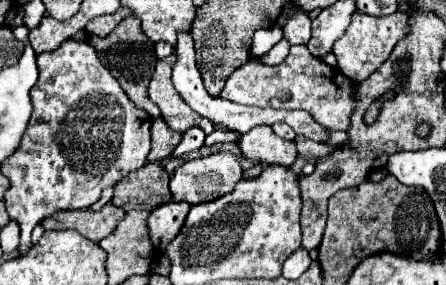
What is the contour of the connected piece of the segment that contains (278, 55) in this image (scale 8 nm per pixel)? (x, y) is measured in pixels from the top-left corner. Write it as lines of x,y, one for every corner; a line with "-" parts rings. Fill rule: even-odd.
282,39
282,41
276,43
266,55
262,55
260,61
262,61
264,65
280,65
282,59
288,55
288,49
290,49
290,43
288,43
286,39

